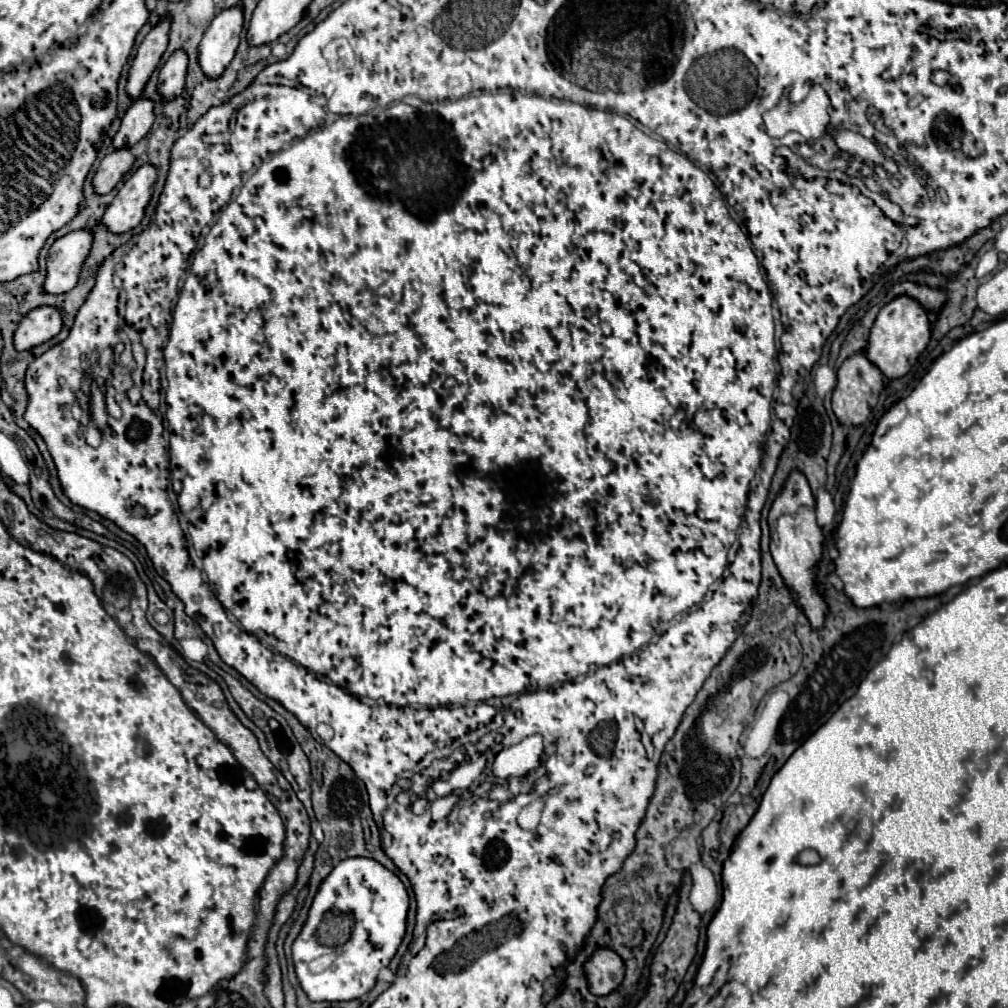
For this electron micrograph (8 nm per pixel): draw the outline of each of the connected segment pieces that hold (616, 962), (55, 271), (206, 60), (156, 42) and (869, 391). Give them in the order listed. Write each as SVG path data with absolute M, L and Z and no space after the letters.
M596 950L590 962L586 962L586 976L590 992L596 996L612 994L624 980L624 962L614 950Z
M86 228L68 232L66 236L58 238L50 252L48 252L48 276L44 282L44 290L50 294L62 294L72 290L78 284L80 270L84 260L92 248L92 232Z
M242 4L222 10L206 30L200 42L200 66L206 76L218 78L236 54L244 26Z
M164 16L150 32L148 36L142 40L142 44L138 46L138 54L136 60L130 68L130 78L126 84L126 92L132 98L138 98L144 90L146 80L150 78L150 74L154 72L154 68L158 66L166 46L168 46L168 36L170 36L170 24L172 18Z
M864 352L848 358L838 370L838 384L836 384L834 396L832 396L832 410L838 418L838 422L842 426L862 426L868 420L872 408L876 406L882 388L884 388L882 374L876 366L870 366Z

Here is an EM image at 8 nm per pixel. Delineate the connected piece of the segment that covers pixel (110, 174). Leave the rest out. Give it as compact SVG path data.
M128 146L106 154L104 160L100 162L100 168L94 174L96 192L100 192L100 194L110 192L122 180L122 176L132 168L134 160L136 160L136 156L132 154L132 150Z

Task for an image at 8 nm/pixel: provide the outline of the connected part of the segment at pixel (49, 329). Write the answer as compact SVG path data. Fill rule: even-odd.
M38 306L30 310L20 322L14 344L16 350L28 350L42 342L48 342L62 330L62 314L54 306Z

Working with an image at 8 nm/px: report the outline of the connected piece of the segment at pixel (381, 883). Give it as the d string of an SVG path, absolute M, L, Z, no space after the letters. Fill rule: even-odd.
M346 858L322 882L308 920L292 946L292 958L300 986L314 1002L356 1000L368 994L378 972L396 956L404 936L410 896L402 880L372 858ZM328 952L340 952L330 968L312 974L308 964Z

